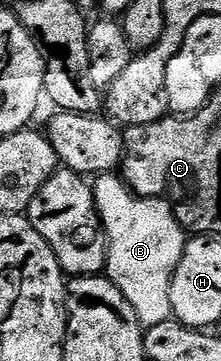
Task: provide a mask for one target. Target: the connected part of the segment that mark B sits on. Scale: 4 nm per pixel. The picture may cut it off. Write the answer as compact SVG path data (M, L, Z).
M115 174L94 177L93 187L95 206L107 233L107 279L129 298L129 306L137 310L144 329L172 319L170 283L189 241L188 233L175 217L174 207L166 200L136 196Z

